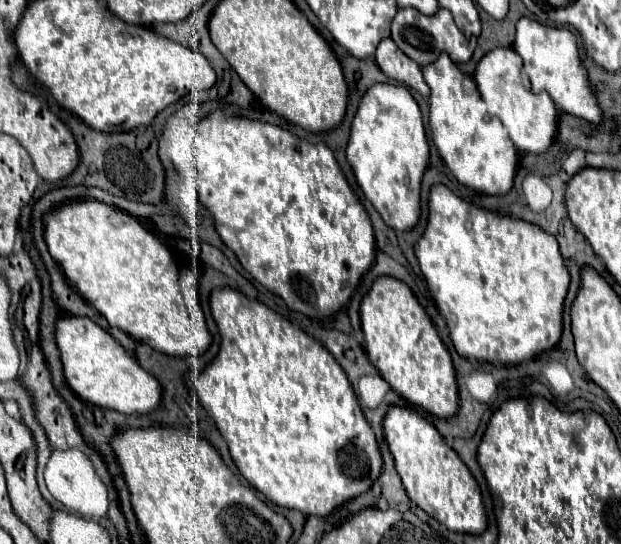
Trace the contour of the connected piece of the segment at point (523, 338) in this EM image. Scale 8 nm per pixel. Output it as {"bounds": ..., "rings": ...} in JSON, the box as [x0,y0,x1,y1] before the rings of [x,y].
{"bounds":[416,185,570,365],"rings":[[[434,185],[430,191],[428,225],[416,245],[416,257],[436,305],[448,323],[458,355],[492,365],[516,365],[536,359],[540,353],[558,345],[562,337],[562,305],[570,287],[570,273],[554,235],[526,221],[474,207],[456,199],[446,185]]]}

